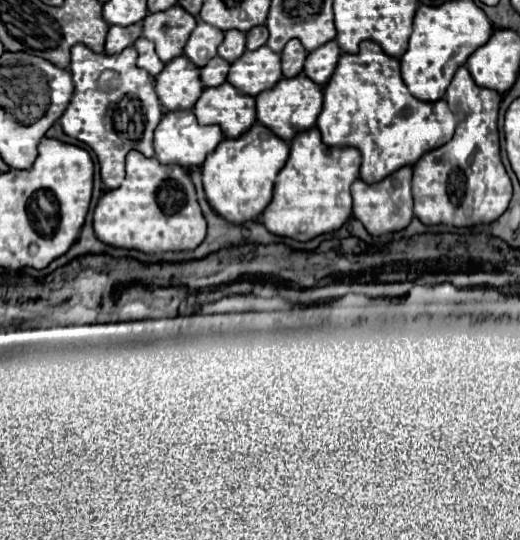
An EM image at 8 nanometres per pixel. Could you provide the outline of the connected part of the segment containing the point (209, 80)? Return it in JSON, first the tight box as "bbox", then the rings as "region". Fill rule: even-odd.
{"bbox":[201,57,229,87],"region":[[[213,57],[203,69],[201,69],[201,81],[205,87],[219,87],[229,73],[229,63],[223,57]]]}

